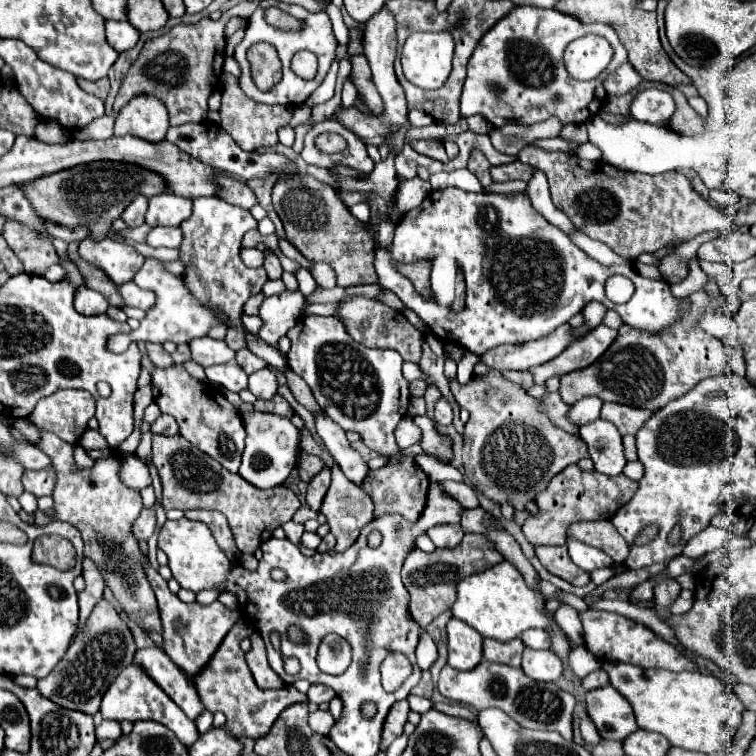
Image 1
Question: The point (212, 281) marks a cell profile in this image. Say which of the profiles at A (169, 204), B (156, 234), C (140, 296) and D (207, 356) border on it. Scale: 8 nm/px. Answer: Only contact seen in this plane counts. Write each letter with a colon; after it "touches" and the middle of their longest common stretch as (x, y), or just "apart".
A: touches (190, 214)
B: touches (181, 237)
C: apart
D: touches (228, 346)

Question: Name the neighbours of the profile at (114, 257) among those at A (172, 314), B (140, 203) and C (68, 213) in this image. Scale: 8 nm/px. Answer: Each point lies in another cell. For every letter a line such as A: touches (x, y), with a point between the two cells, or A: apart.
A: touches (139, 269)
B: apart
C: touches (98, 240)

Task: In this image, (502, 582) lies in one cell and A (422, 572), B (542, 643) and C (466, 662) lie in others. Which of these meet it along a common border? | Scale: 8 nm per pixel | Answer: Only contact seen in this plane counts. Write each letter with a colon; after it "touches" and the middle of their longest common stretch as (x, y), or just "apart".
A: touches (469, 575)
B: touches (533, 628)
C: touches (469, 625)

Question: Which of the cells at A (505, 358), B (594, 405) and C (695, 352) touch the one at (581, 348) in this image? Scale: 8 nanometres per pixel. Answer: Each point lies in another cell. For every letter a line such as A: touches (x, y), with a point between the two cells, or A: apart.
A: touches (552, 358)
B: apart
C: touches (596, 360)

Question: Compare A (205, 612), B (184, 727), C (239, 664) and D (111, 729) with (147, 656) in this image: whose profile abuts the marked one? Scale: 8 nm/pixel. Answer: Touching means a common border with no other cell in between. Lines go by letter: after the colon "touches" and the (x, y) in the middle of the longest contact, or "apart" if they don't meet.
A: touches (172, 660)
B: touches (164, 691)
C: touches (198, 694)
D: apart

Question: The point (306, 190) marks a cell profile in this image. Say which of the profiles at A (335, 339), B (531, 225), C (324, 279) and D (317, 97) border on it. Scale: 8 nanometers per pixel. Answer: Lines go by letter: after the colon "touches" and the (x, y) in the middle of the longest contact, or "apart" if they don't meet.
A: apart
B: touches (376, 275)
C: touches (330, 267)
D: apart

